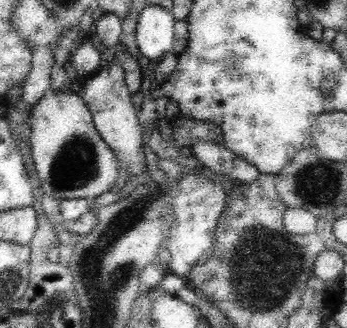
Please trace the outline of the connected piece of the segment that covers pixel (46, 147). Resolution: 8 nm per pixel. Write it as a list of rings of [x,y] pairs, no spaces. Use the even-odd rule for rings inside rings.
[[[76,87],[65,91],[49,88],[29,115],[31,163],[43,194],[63,199],[93,201],[113,188],[120,177],[115,152],[101,139],[92,113]]]

